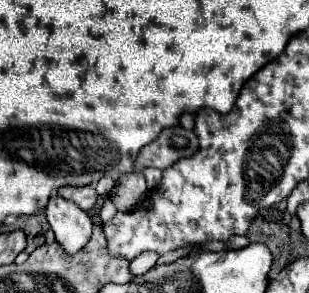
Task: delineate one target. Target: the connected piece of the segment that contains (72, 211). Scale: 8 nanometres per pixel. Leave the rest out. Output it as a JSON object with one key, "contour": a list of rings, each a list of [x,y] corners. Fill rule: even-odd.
{"contour":[[[58,195],[50,197],[46,207],[46,217],[50,229],[56,235],[56,241],[68,255],[78,253],[88,243],[92,235],[92,221],[88,213],[76,207],[74,203],[68,203]]]}

